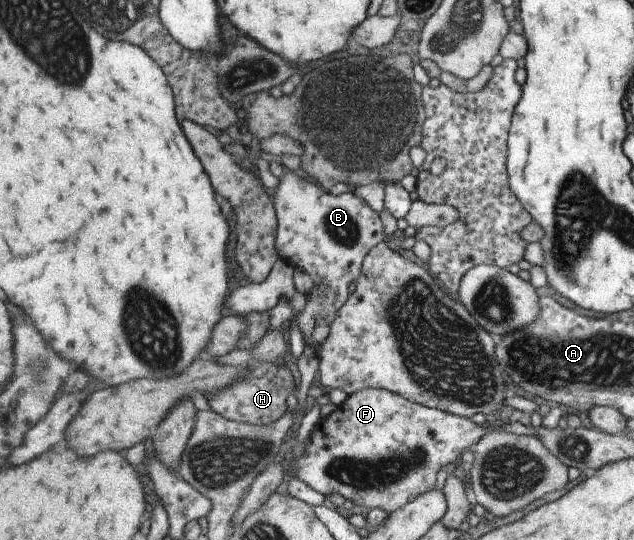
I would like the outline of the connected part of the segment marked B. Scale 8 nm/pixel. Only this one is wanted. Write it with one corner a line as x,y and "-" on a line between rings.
301,172
284,173
279,177
279,183
273,194
279,230
276,239
276,248
279,255
309,274
314,280
314,286
307,294
307,305
304,312
299,315
299,325
307,338
307,343
318,350
322,347
328,335
331,334
332,323
338,315
336,308
340,308
342,302
346,302
348,284
355,282
362,270
362,258
366,258
372,248
378,246
382,236
382,224
378,220
378,214
374,209
354,195
352,191
343,190
335,195
324,189
316,182
306,181
305,175

